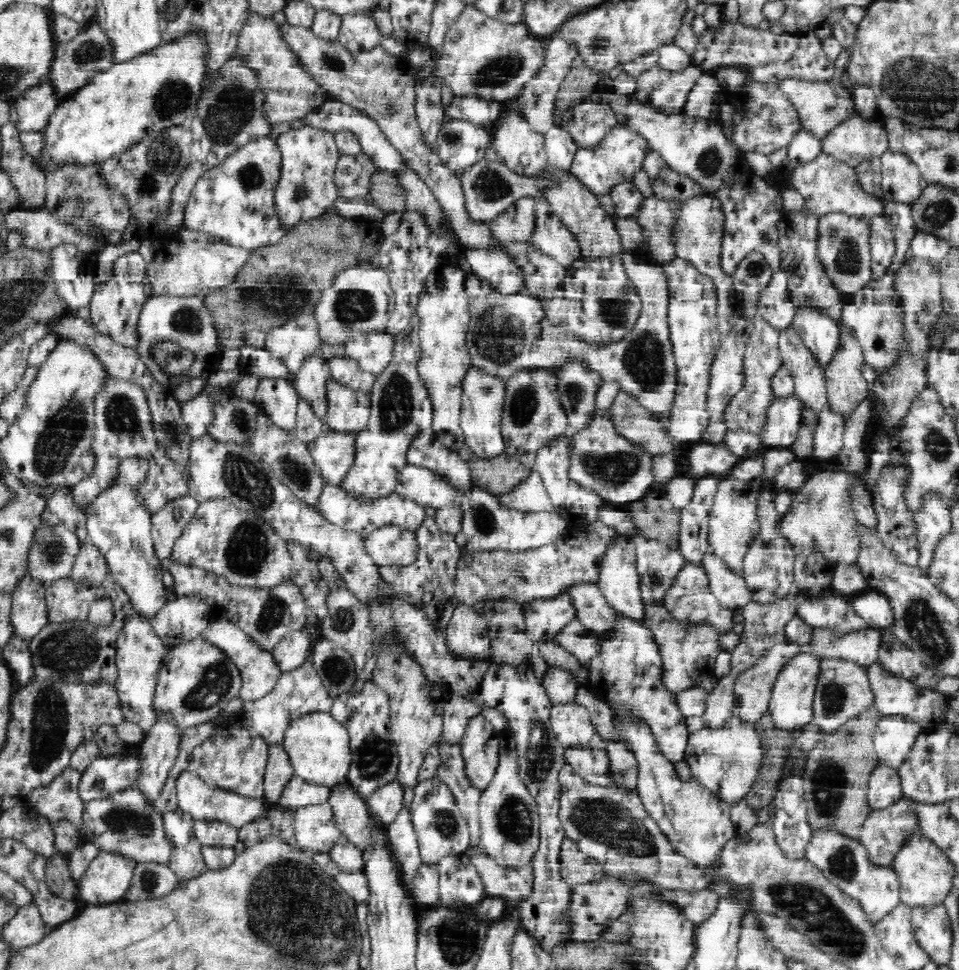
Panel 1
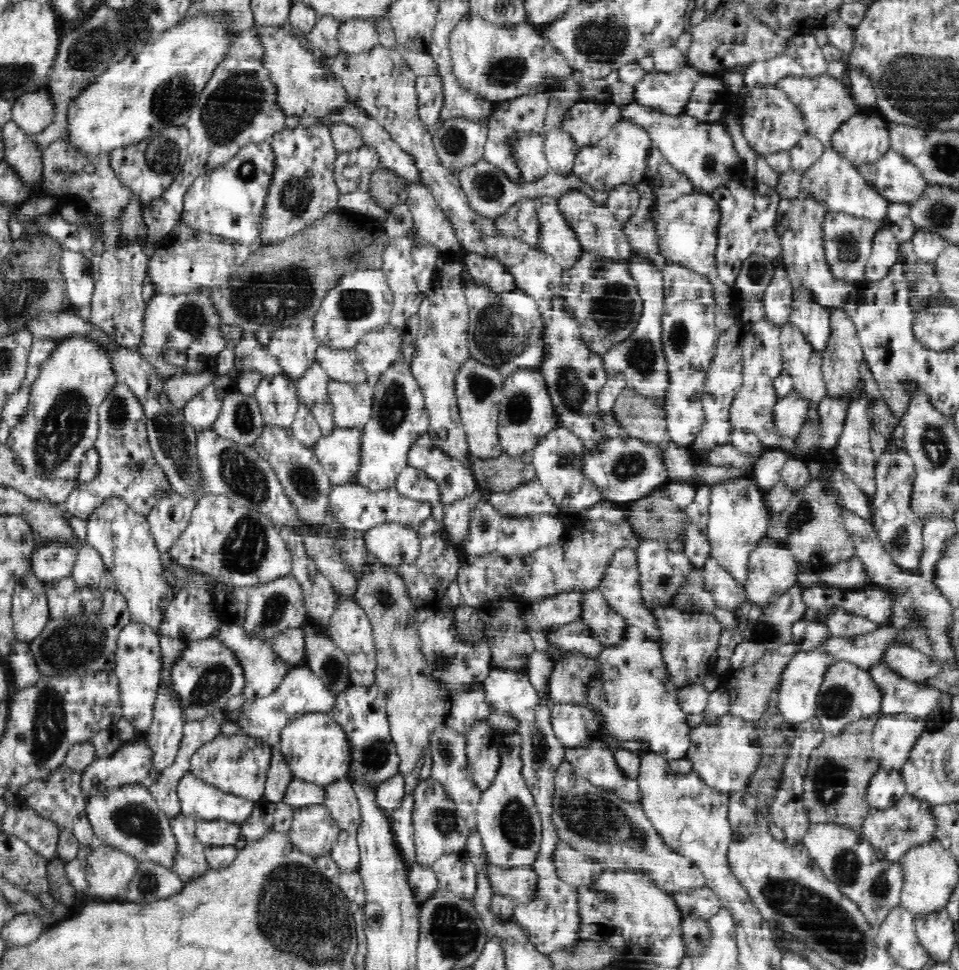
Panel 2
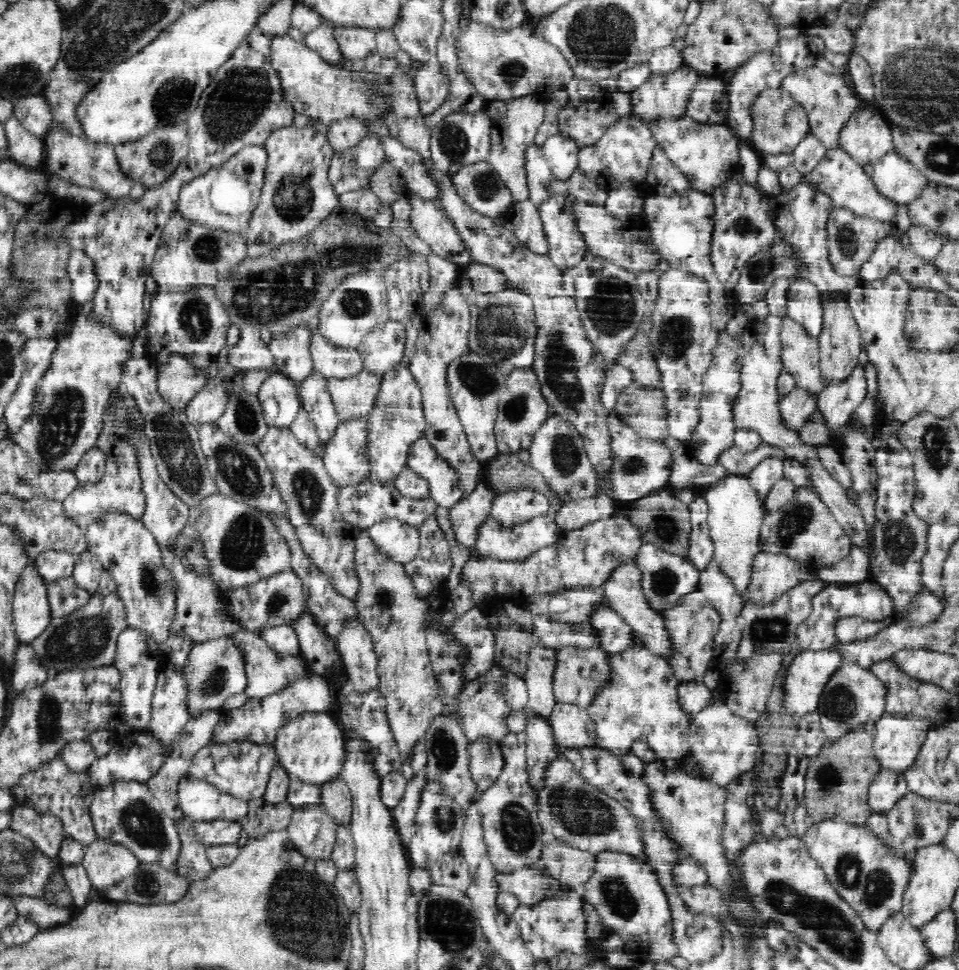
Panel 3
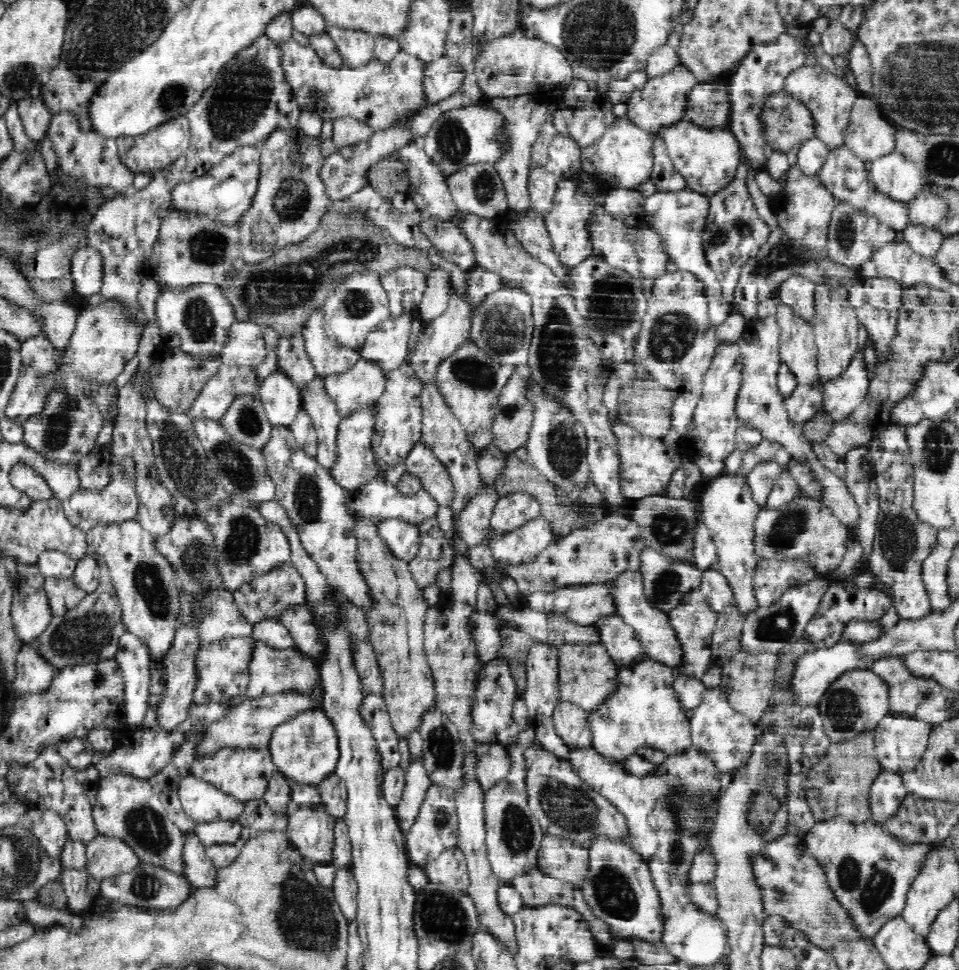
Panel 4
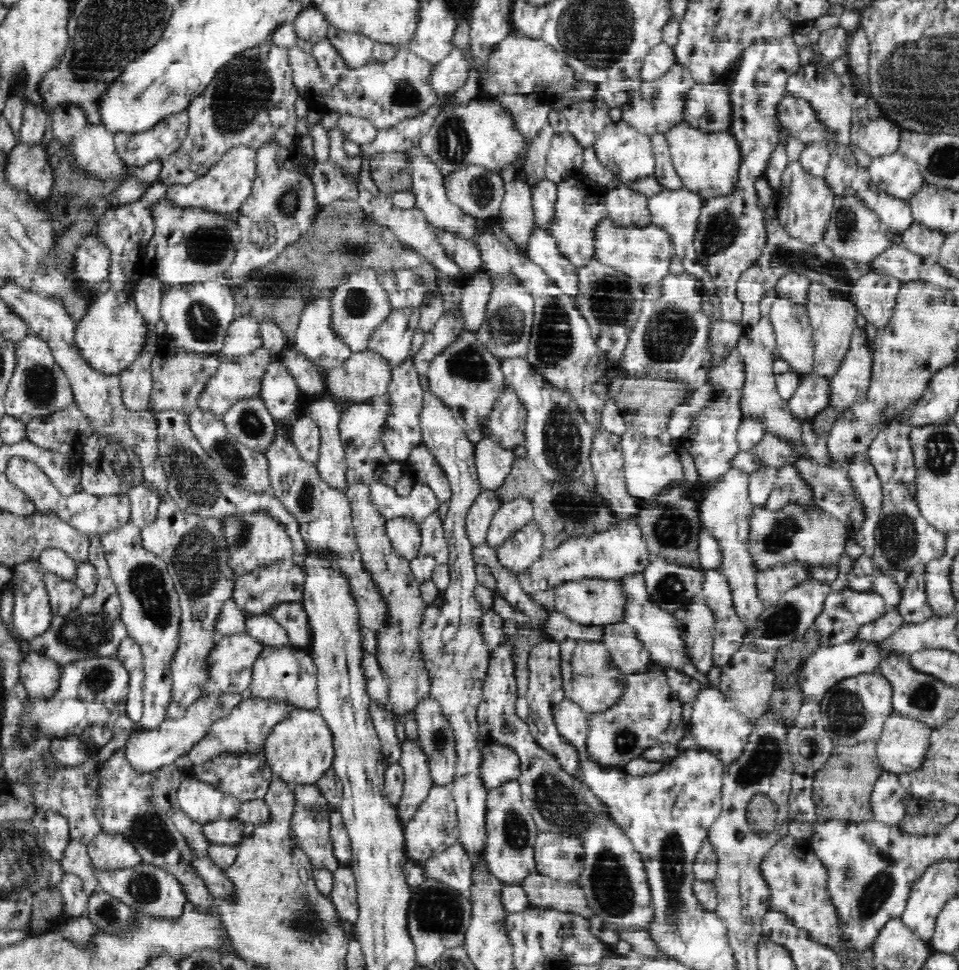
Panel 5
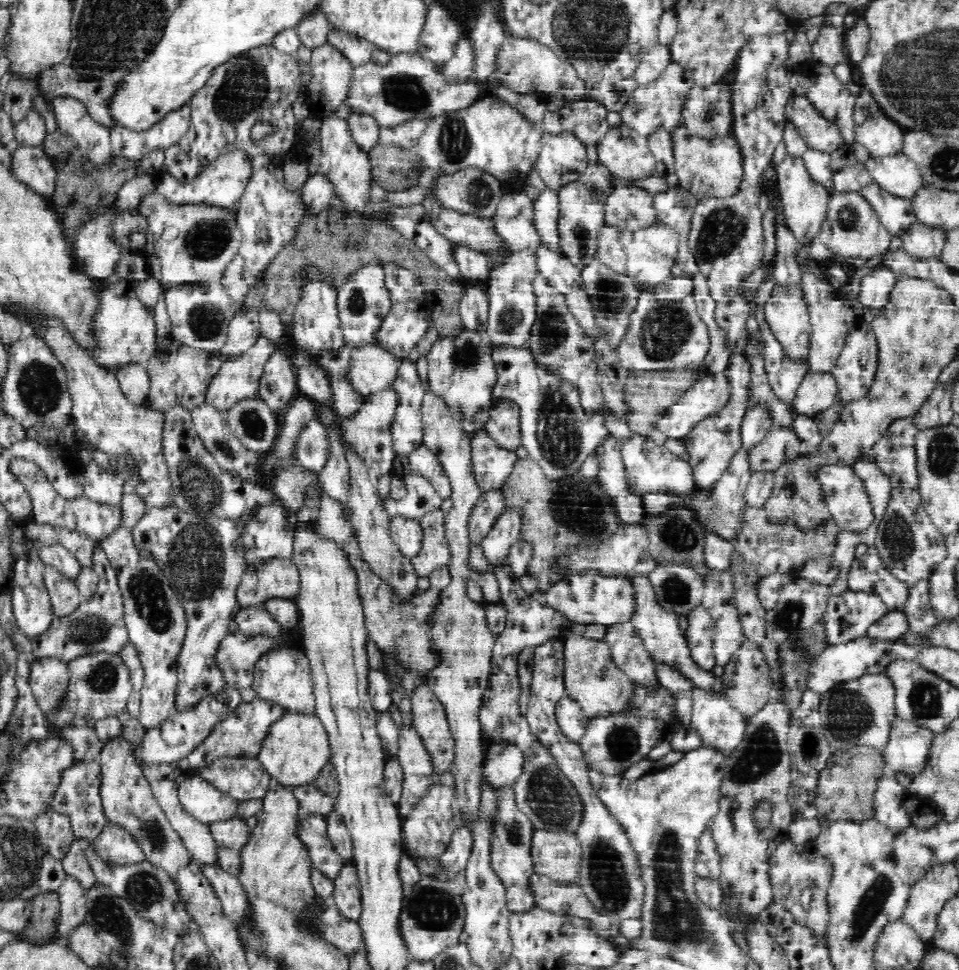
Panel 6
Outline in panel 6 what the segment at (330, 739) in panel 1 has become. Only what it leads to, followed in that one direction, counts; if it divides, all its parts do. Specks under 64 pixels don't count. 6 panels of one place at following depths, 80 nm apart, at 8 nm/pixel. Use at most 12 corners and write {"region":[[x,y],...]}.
{"region":[[290,712],[257,755],[287,788],[314,784],[331,758],[315,713]]}

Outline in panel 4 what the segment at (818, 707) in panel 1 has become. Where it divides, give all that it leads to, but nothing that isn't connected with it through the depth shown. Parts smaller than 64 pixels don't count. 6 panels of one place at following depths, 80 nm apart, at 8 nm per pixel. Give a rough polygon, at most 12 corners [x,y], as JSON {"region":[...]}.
{"region":[[863,668],[829,684],[818,707],[831,742],[891,714],[887,684]]}

